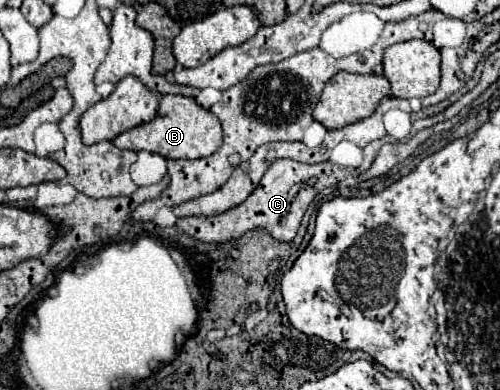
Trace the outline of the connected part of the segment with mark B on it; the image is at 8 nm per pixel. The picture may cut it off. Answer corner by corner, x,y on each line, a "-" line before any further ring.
165,95
163,101
159,103
159,111
153,121
133,127
113,139
113,145
117,145
119,149
151,151
167,159
209,157
221,147
221,143
223,143
223,129
217,115
197,105
193,97
183,97
183,95

